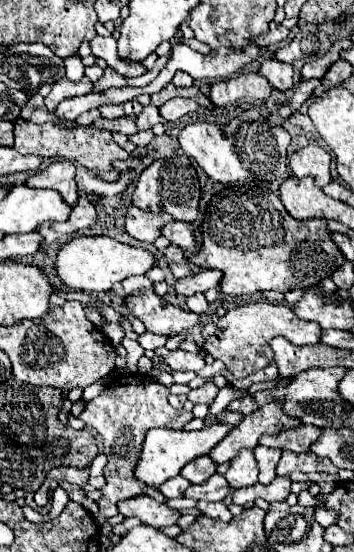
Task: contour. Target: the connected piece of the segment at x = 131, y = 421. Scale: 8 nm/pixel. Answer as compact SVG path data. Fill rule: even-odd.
M119 375L105 387L105 391L99 397L89 401L83 409L83 413L79 415L79 419L85 421L85 425L91 425L103 437L103 451L109 459L109 463L105 467L107 483L101 489L101 493L103 493L101 499L97 501L99 515L95 517L95 521L99 525L105 519L117 515L117 501L143 495L147 485L133 477L133 469L139 459L145 433L153 427L183 429L185 423L189 423L193 419L193 413L185 413L183 409L177 411L175 407L171 407L167 397L169 397L169 389L165 385L153 381L147 375Z

